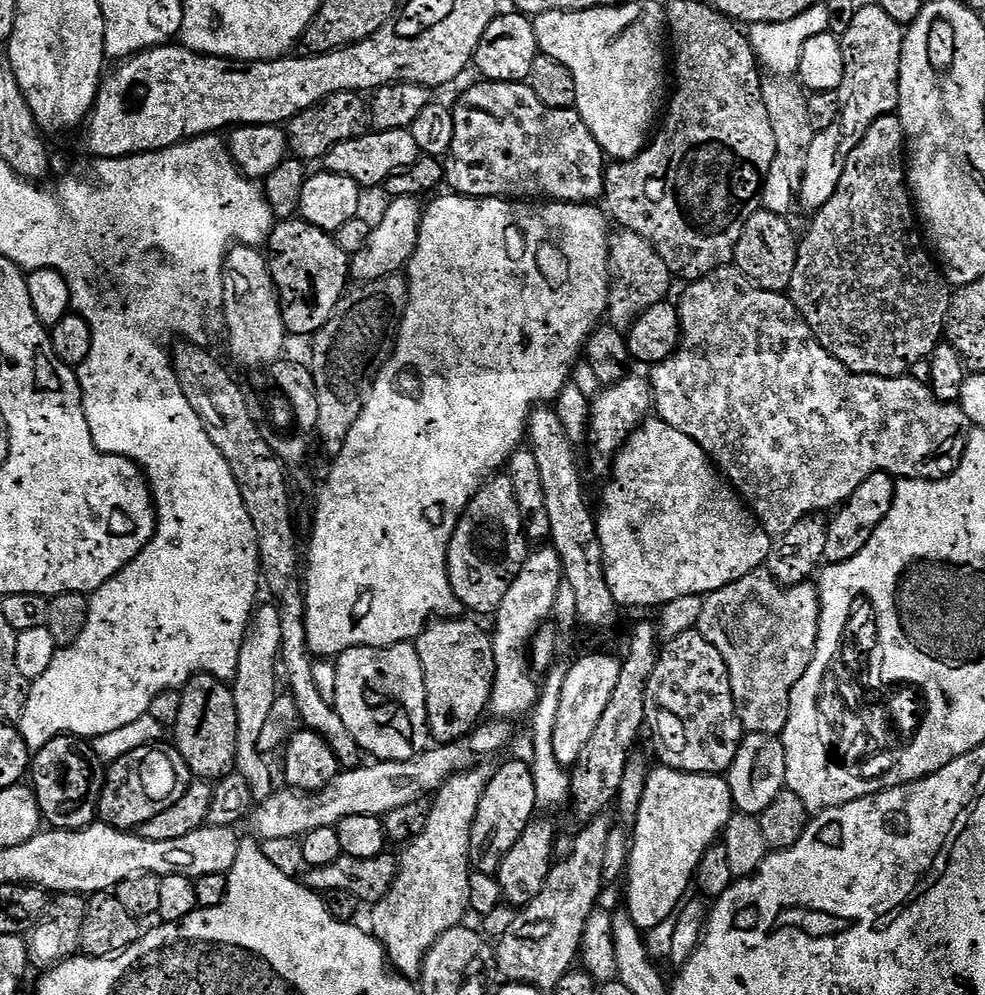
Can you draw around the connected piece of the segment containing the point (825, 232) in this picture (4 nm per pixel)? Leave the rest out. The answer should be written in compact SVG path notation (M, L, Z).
M899 115L879 116L866 130L866 134L862 134L862 142L858 142L858 146L854 146L854 150L850 150L850 154L846 158L842 178L838 182L838 190L834 190L830 202L826 202L826 206L822 206L820 211L811 217L811 220L812 225L808 228L808 237L805 240L803 237L799 241L796 250L794 278L790 278L790 286L787 290L787 295L794 307L799 310L800 317L808 323L817 342L834 359L842 362L842 366L846 366L848 371L856 372L860 376L887 376L889 378L900 378L911 373L914 362L929 359L933 355L931 352L935 350L936 343L939 340L941 343L944 318L948 315L950 288L941 269L934 263L933 257L929 253L929 257L924 253L925 245L922 243L922 236L918 231L918 216L914 211L914 201L906 179L906 137Z

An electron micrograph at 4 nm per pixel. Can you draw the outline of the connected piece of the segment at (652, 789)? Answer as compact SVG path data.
M656 766L656 769L651 773L650 771L644 777L644 793L642 800L638 806L636 819L631 825L632 828L632 849L628 852L628 898L626 894L626 913L629 919L632 920L634 926L641 930L647 928L656 928L668 915L671 917L673 913L681 907L682 901L685 899L684 891L690 888L692 884L692 876L696 873L698 862L702 858L702 854L709 851L721 839L721 833L726 827L727 822L731 819L734 813L732 807L732 795L728 789L728 781L723 775L718 776L703 776L702 774L694 774L693 772L679 772L673 768L665 768L663 766Z

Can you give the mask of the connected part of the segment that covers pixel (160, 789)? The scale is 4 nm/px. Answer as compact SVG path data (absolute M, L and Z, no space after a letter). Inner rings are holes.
M149 746L130 750L122 758L118 758L113 764L107 765L102 776L100 789L100 802L98 816L107 827L121 830L136 830L141 824L145 824L154 818L154 814L162 814L182 798L182 794L188 790L189 781L186 777L182 761L175 751L160 748L161 746Z

